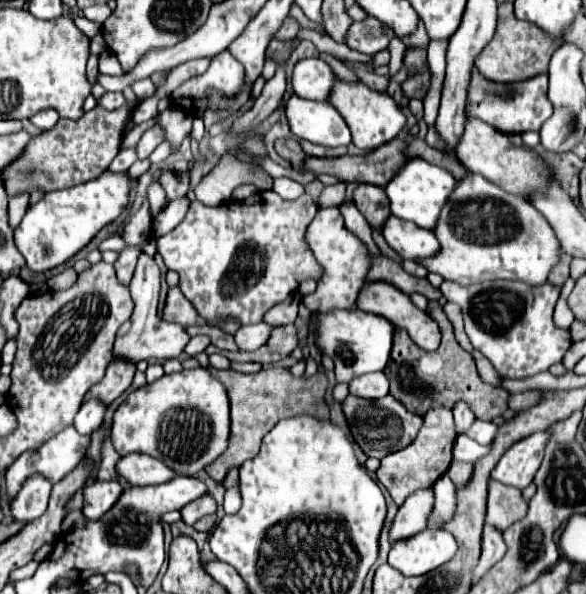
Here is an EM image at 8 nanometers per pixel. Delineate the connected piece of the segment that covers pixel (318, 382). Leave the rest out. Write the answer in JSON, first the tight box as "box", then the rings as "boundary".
{"box":[206,367,328,483],"boundary":[[[208,367],[212,377],[218,377],[218,381],[226,387],[228,399],[230,399],[230,417],[232,417],[232,433],[230,433],[230,445],[228,449],[206,469],[206,473],[222,483],[230,467],[240,467],[244,461],[256,457],[262,437],[284,417],[294,417],[296,413],[310,413],[320,419],[328,419],[328,407],[324,403],[324,391],[328,387],[326,375],[318,371],[310,379],[292,377],[288,369],[282,367],[270,367],[262,369],[252,375],[244,375],[238,371],[220,371],[214,367]]]}

